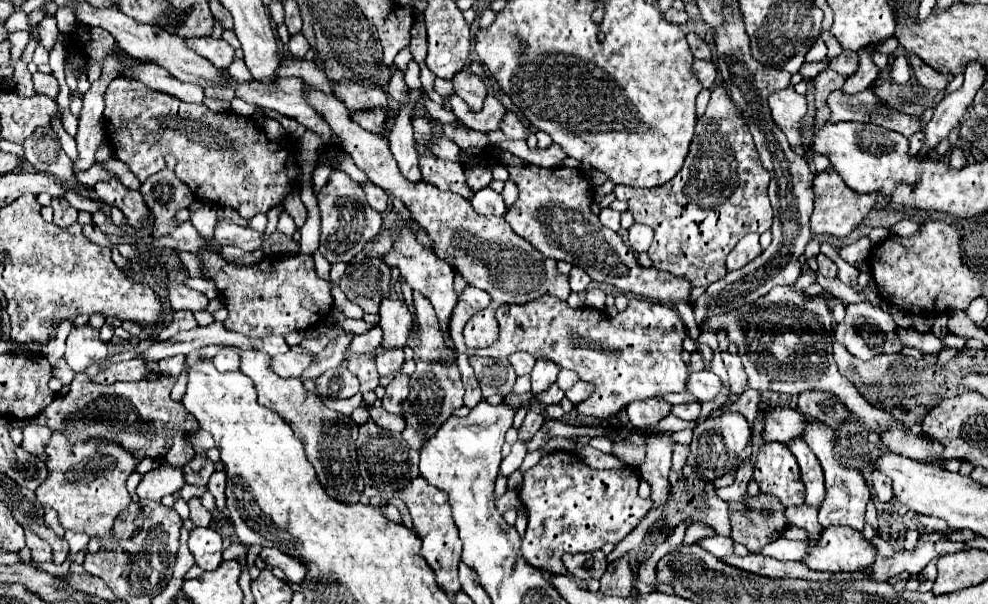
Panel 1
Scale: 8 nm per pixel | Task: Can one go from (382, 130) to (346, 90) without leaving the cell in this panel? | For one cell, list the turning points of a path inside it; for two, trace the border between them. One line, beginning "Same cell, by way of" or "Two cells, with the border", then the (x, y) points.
Two cells, with the border (349, 111), (366, 111), (367, 109), (372, 109), (375, 107), (384, 107), (385, 109), (391, 110)

